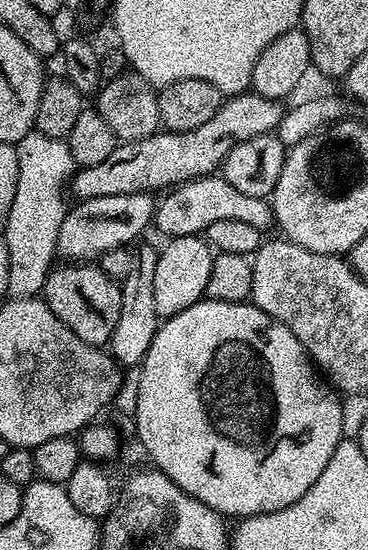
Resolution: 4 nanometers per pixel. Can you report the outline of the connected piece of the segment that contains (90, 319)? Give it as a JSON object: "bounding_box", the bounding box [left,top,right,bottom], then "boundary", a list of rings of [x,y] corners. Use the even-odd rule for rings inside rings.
{"bounding_box":[43,262,121,346],"boundary":[[[69,262],[66,268],[54,267],[45,280],[43,299],[49,309],[59,318],[59,322],[67,325],[85,344],[94,346],[108,345],[111,334],[115,330],[115,322],[119,322],[119,306],[121,305],[121,286],[104,271],[89,262]]]}

